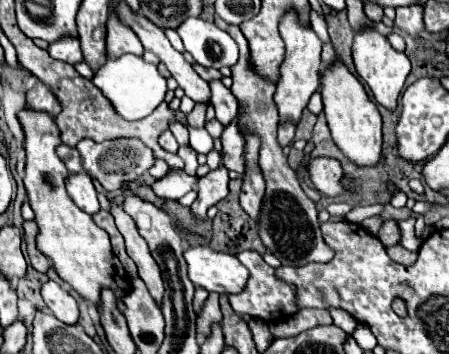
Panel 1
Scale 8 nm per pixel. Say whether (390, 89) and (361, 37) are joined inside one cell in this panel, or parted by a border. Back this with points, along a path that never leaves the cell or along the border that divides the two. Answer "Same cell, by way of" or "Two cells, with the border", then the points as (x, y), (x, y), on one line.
Same cell, by way of (378, 64)

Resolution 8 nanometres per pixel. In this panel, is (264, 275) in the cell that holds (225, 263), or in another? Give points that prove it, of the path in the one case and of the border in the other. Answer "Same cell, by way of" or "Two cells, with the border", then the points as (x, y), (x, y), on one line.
Two cells, with the border (229, 295), (240, 293), (244, 286), (246, 286), (249, 276), (248, 269), (236, 258), (236, 255)

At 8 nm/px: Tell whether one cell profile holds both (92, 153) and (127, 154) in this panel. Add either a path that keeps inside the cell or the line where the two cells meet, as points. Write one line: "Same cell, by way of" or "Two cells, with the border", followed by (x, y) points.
Same cell, by way of (110, 152)

